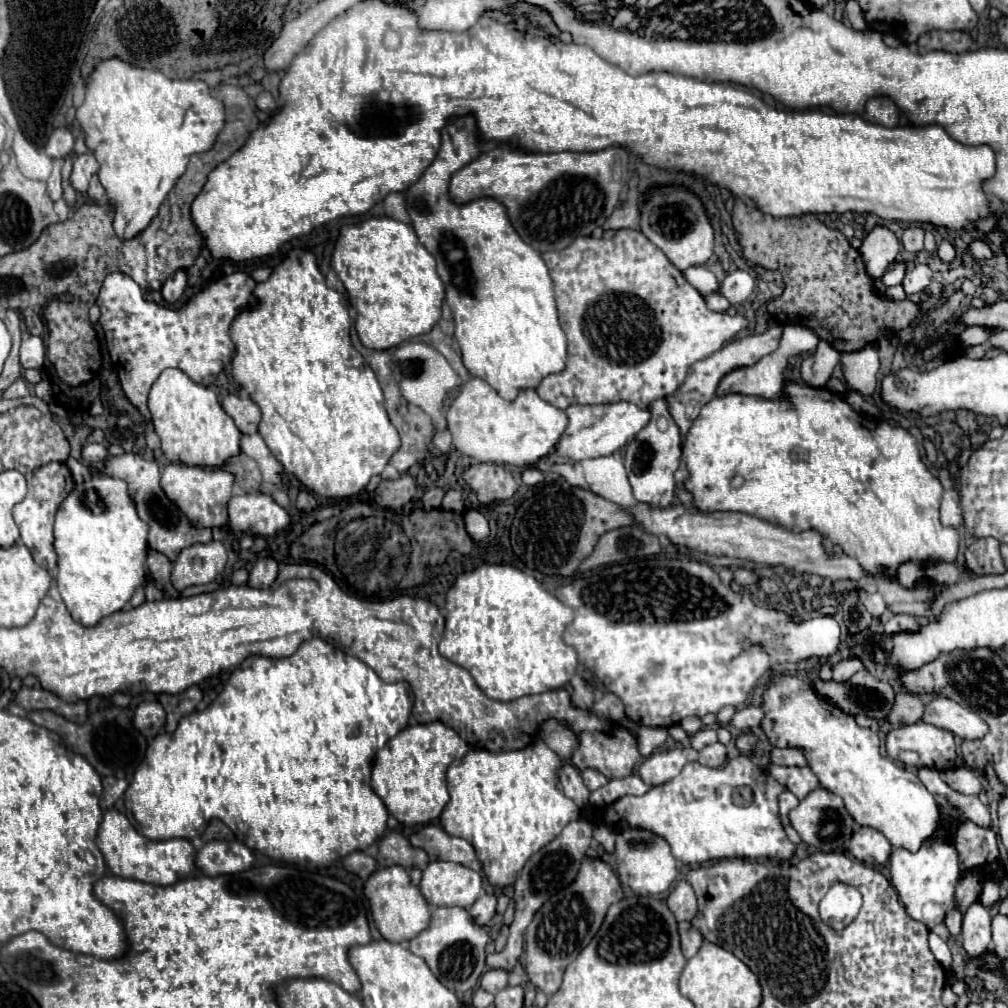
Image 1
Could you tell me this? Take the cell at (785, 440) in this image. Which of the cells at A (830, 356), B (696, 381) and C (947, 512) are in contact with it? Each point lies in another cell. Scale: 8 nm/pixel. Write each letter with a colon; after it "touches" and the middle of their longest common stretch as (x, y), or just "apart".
A: touches (812, 386)
B: touches (696, 418)
C: touches (939, 515)

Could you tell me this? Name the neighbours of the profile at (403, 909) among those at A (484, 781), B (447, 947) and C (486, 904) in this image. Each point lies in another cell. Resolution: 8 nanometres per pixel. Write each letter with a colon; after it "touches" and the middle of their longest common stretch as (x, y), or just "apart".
A: apart
B: touches (423, 929)
C: apart

